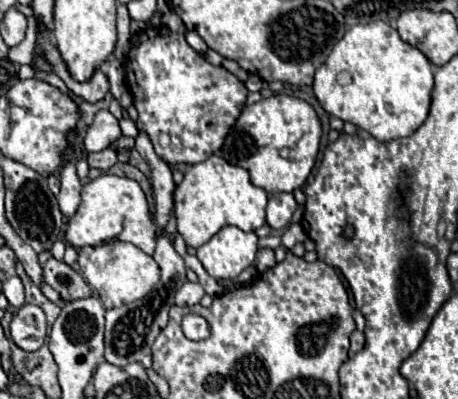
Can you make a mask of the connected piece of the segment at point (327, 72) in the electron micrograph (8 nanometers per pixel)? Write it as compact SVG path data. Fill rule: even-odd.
M374 22L364 26L358 24L348 28L344 38L334 46L332 54L326 58L326 62L316 70L314 84L312 84L316 100L330 116L336 116L344 122L352 122L354 126L370 132L376 140L394 140L416 132L428 118L432 88L434 88L432 64L418 48L402 42L400 34L394 28L390 28L386 22ZM340 72L350 74L348 84L338 84L336 76Z

